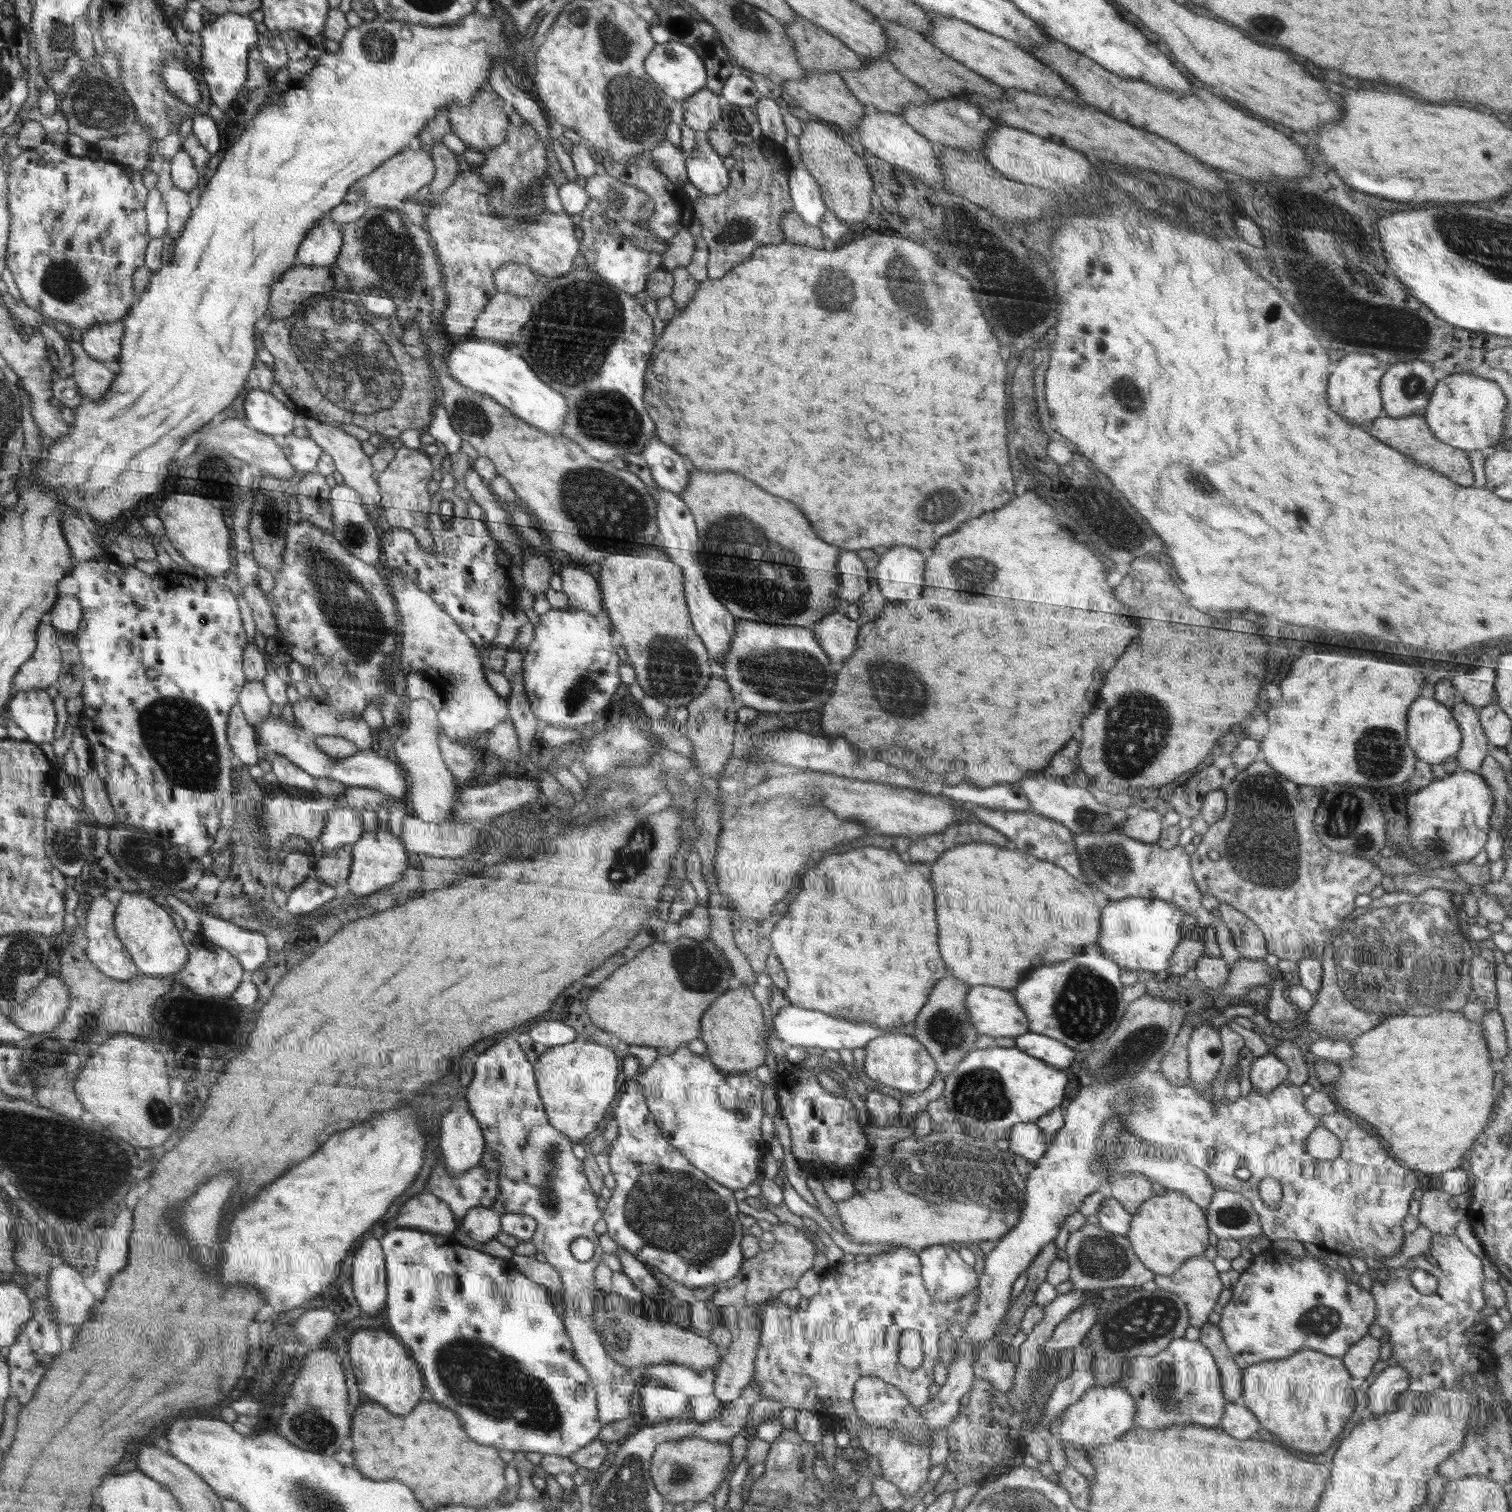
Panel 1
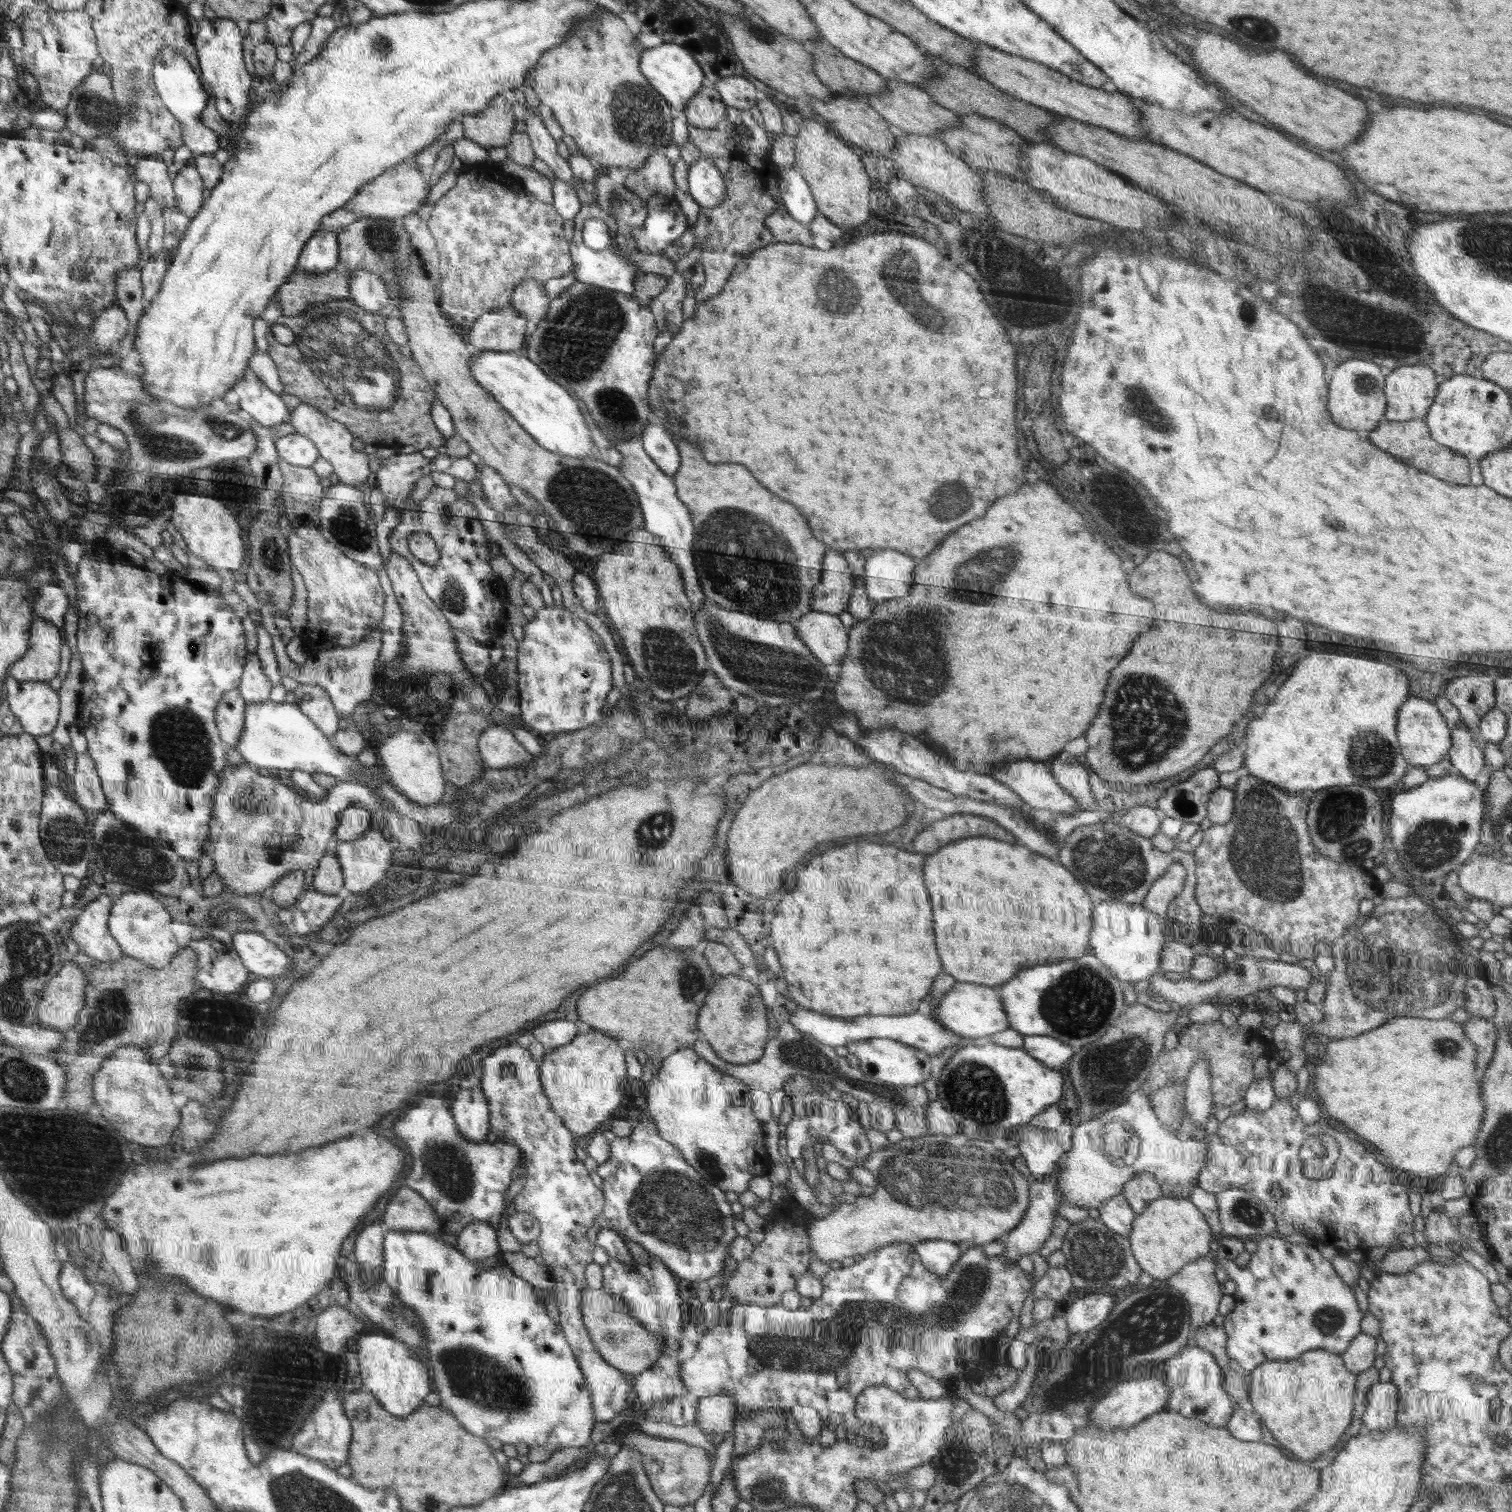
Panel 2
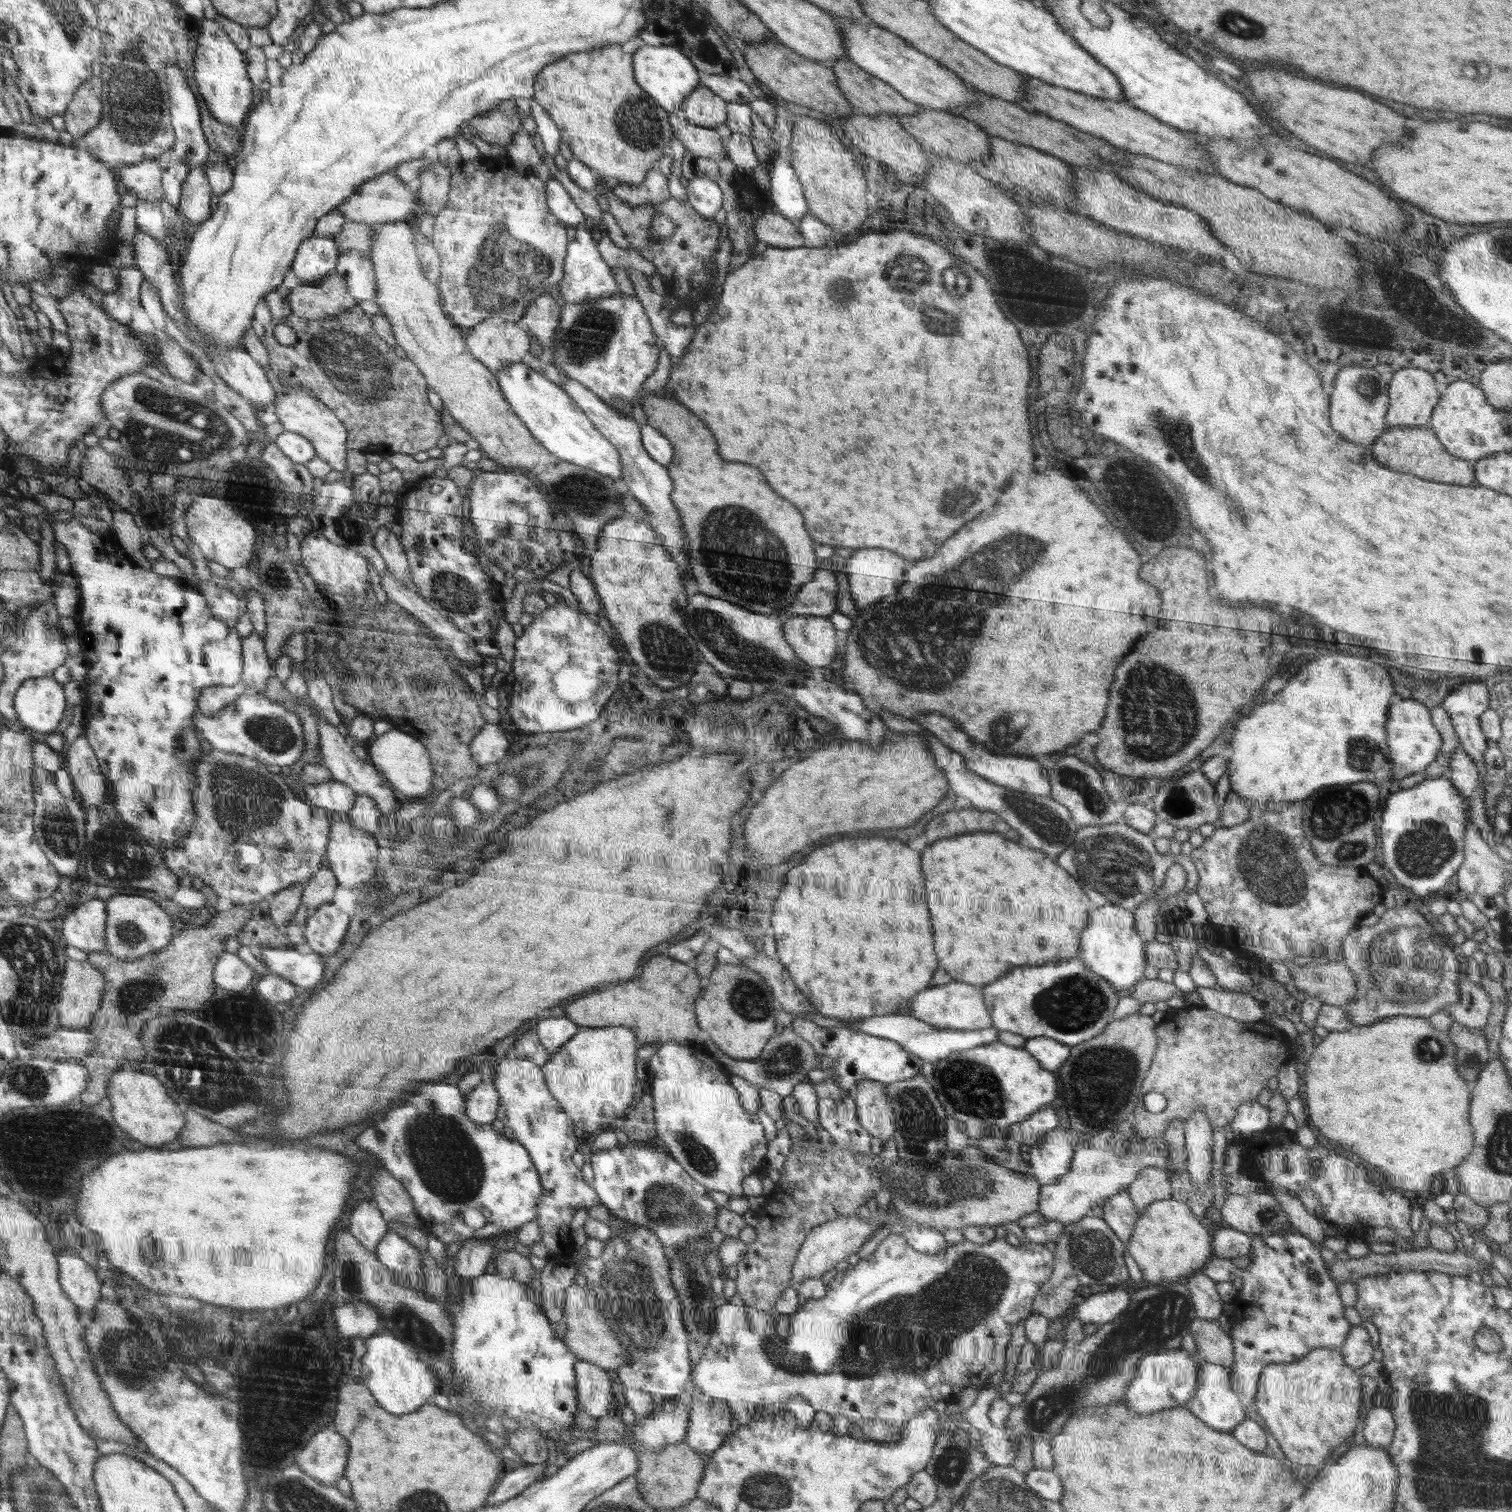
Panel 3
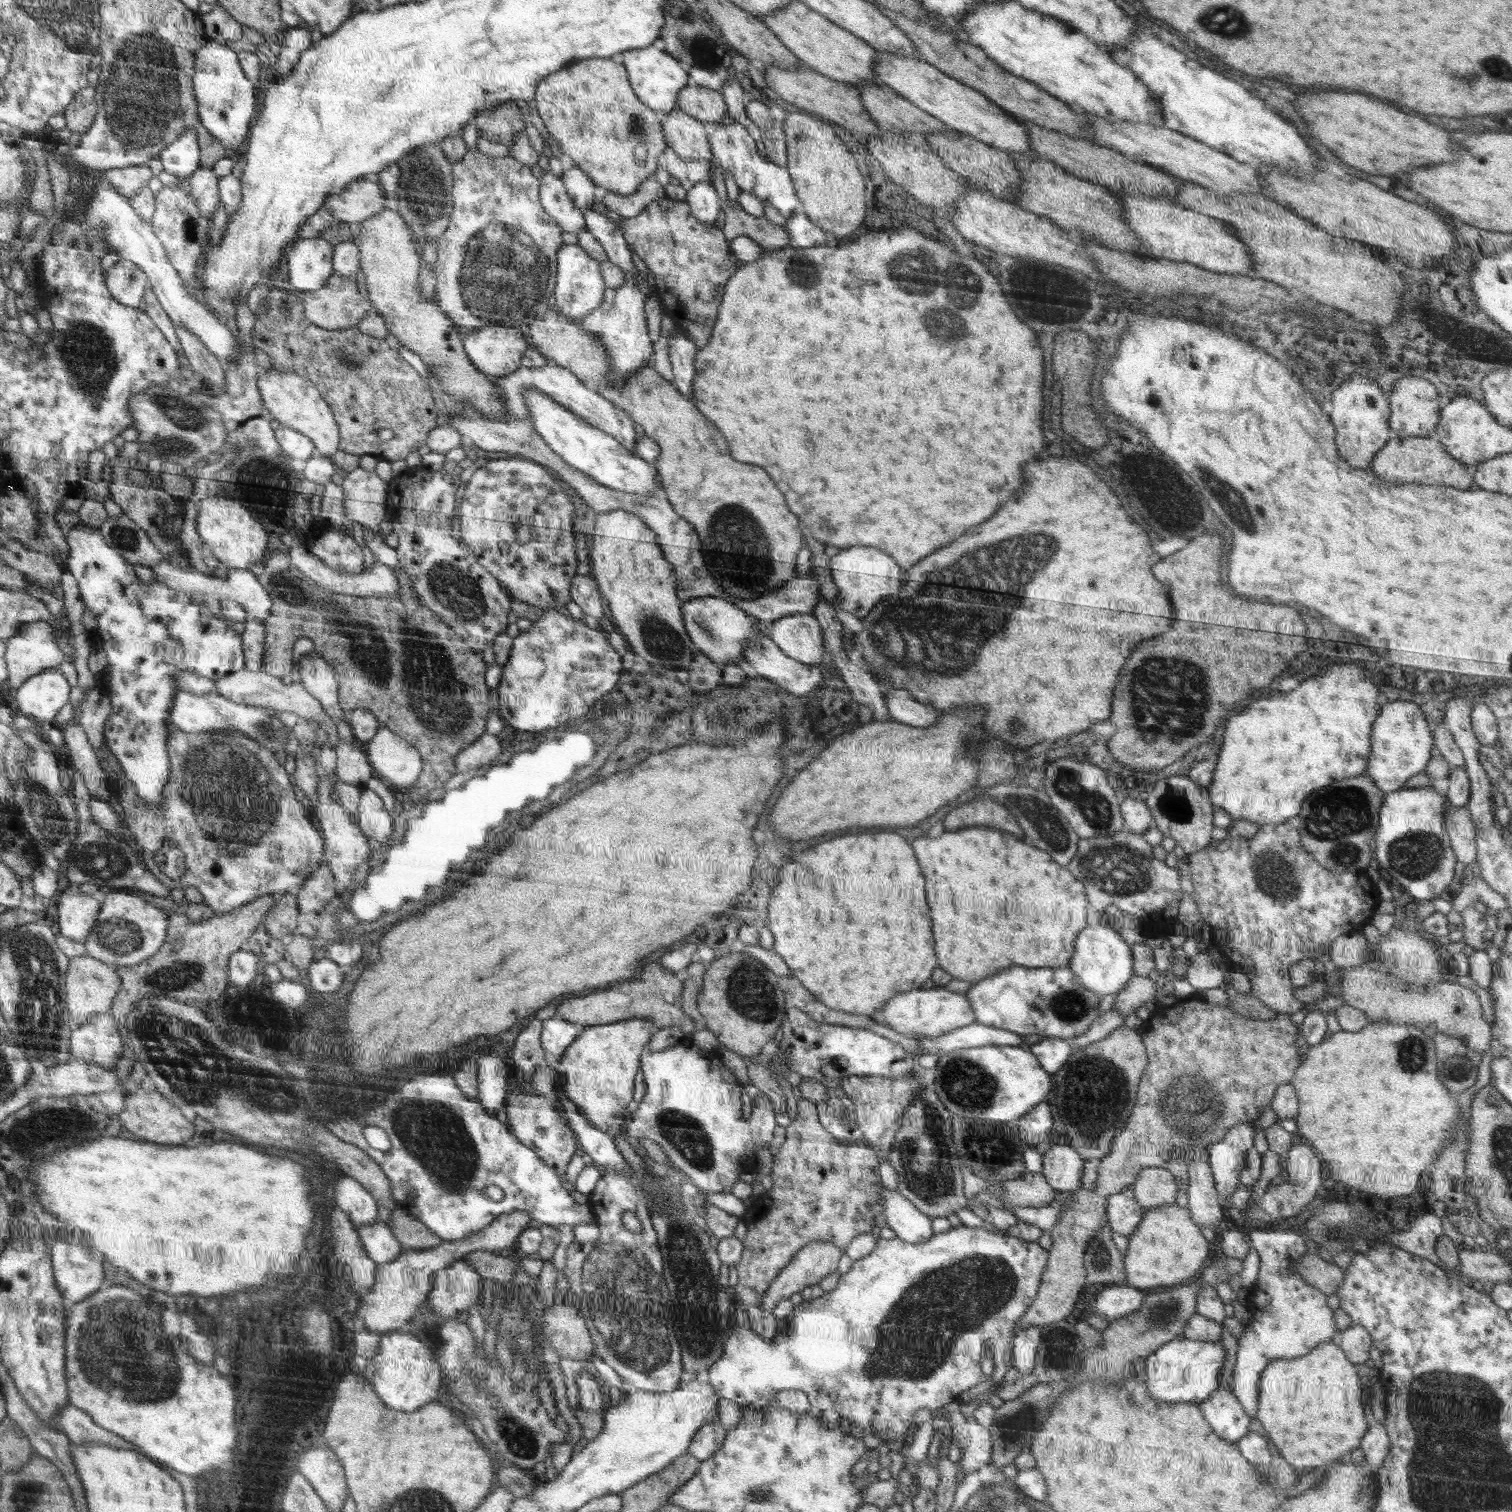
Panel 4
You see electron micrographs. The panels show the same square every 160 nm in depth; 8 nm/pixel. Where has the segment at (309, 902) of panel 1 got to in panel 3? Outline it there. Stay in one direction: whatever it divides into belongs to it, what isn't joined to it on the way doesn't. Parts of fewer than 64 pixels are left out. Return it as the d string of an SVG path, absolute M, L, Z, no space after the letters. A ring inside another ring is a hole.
M321 904L314 916L310 915L306 920L304 936L307 950L323 956L336 954L336 950L342 946L348 924L350 916L346 912L332 904Z

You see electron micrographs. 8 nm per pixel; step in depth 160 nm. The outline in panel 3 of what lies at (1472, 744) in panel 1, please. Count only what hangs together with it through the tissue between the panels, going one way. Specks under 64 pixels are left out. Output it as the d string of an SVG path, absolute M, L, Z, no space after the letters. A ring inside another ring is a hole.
M1457 746L1454 749L1454 752L1450 754L1450 758L1448 779L1461 796L1469 799L1474 796L1479 784L1478 769L1461 746Z

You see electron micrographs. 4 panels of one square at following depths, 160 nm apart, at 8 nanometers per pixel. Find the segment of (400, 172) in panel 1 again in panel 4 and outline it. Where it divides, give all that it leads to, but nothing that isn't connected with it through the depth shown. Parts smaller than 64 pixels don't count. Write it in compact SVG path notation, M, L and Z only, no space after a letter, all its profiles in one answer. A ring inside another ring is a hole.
M360 177L352 181L350 185L339 192L338 194L331 194L326 201L323 202L323 207L330 211L330 215L344 223L360 223L380 214L381 210L387 208L386 194L384 194L383 187L375 181L373 177Z

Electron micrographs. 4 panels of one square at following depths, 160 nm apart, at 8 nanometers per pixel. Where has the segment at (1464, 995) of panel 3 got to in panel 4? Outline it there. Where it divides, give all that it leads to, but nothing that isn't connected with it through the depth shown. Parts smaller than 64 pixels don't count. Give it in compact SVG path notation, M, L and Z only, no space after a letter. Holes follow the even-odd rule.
M1366 961L1362 965L1348 965L1340 975L1340 996L1344 996L1346 1005L1364 1011L1372 1023L1387 1021L1411 1024L1423 1030L1427 1026L1434 1026L1437 1033L1464 1041L1472 1051L1482 1054L1489 1049L1492 1028L1482 1017L1482 1001L1473 989L1463 987L1452 978L1434 986L1429 986L1426 982L1420 983L1411 977L1403 981L1396 975L1371 967Z

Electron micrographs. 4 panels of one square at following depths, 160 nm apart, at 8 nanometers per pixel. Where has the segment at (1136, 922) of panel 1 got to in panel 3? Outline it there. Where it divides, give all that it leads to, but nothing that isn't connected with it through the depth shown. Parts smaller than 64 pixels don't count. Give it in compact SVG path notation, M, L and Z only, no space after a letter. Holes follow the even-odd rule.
M1108 903L1089 911L1089 923L1080 937L1079 958L1085 967L1094 974L1105 978L1116 991L1129 989L1144 977L1146 941L1140 938L1135 929L1136 921L1132 912L1115 903Z

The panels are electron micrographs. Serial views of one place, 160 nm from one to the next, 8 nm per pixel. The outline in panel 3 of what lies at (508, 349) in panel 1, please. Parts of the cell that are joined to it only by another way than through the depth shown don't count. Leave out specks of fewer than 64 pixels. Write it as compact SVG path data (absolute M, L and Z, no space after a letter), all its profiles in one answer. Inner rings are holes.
M520 362L508 365L495 374L515 413L552 454L560 460L589 468L598 474L616 480L622 478L624 466L621 465L619 450L590 421L583 410L579 409L567 391Z

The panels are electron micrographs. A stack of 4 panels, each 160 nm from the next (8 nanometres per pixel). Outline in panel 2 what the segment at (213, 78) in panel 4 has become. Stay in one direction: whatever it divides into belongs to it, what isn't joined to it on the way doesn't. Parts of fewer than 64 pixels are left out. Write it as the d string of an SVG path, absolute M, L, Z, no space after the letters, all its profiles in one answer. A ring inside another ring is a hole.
M227 18L207 19L198 21L196 46L200 57L201 79L209 84L216 101L216 111L230 123L238 125L238 120L244 118L246 106L250 102L250 73L246 72L243 57L243 37L236 21Z

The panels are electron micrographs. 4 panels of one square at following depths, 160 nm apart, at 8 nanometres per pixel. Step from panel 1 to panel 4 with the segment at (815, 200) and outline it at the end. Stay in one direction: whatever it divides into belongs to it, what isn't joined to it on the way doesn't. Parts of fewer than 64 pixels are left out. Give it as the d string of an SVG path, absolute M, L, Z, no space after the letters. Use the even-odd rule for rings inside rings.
M715 124L706 128L707 137L712 149L711 164L720 164L723 172L730 172L739 190L752 192L762 202L769 202L787 220L796 212L801 212L803 204L795 193L795 185L791 173L786 167L778 166L768 160L760 160L752 136L740 124L720 125Z

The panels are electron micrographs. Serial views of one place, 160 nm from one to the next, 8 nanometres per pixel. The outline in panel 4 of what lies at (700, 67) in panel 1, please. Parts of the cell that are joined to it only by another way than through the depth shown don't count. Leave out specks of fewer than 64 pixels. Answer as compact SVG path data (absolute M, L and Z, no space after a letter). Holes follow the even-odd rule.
M652 45L643 49L626 50L622 53L622 60L640 102L663 115L677 110L679 94L690 84L690 72L684 70L671 54Z

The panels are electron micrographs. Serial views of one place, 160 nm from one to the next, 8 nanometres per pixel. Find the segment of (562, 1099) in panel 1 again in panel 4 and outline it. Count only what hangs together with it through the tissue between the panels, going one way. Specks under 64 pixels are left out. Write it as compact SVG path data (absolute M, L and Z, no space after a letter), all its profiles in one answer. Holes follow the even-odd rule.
M633 1018L610 1024L585 1027L576 1038L576 1041L566 1049L562 1059L556 1064L546 1064L546 1066L538 1068L536 1076L531 1082L531 1086L544 1095L553 1096L558 1091L564 1092L569 1098L568 1100L576 1104L578 1112L592 1122L594 1128L611 1135L620 1154L623 1154L623 1157L627 1159L627 1166L631 1167L631 1171L636 1175L636 1179L638 1179L642 1189L648 1189L652 1185L652 1178L650 1178L651 1168L644 1163L641 1152L637 1148L630 1146L626 1140L620 1138L620 1132L622 1132L622 1124L624 1124L626 1106L632 1100L634 1076L636 1076L636 1072L640 1068L640 1054L643 1054L642 1050L645 1050L644 1044L648 1044L648 1038L652 1036L652 1026L654 1025L650 1019Z

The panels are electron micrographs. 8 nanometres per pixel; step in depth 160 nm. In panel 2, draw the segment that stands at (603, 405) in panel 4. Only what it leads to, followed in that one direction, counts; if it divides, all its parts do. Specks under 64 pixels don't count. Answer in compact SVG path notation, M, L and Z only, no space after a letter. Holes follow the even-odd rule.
M634 437L625 441L616 441L613 444L615 450L622 454L622 461L618 469L622 471L623 477L631 482L638 495L639 505L642 507L644 530L656 534L662 540L662 546L678 548L678 554L672 554L676 558L676 564L680 570L684 570L684 584L688 586L688 598L692 598L693 610L698 610L708 598L700 589L698 573L694 568L694 556L692 556L692 542L694 542L694 525L692 517L686 505L677 497L675 480L669 477L660 466L653 461L651 455L643 449L642 438Z

